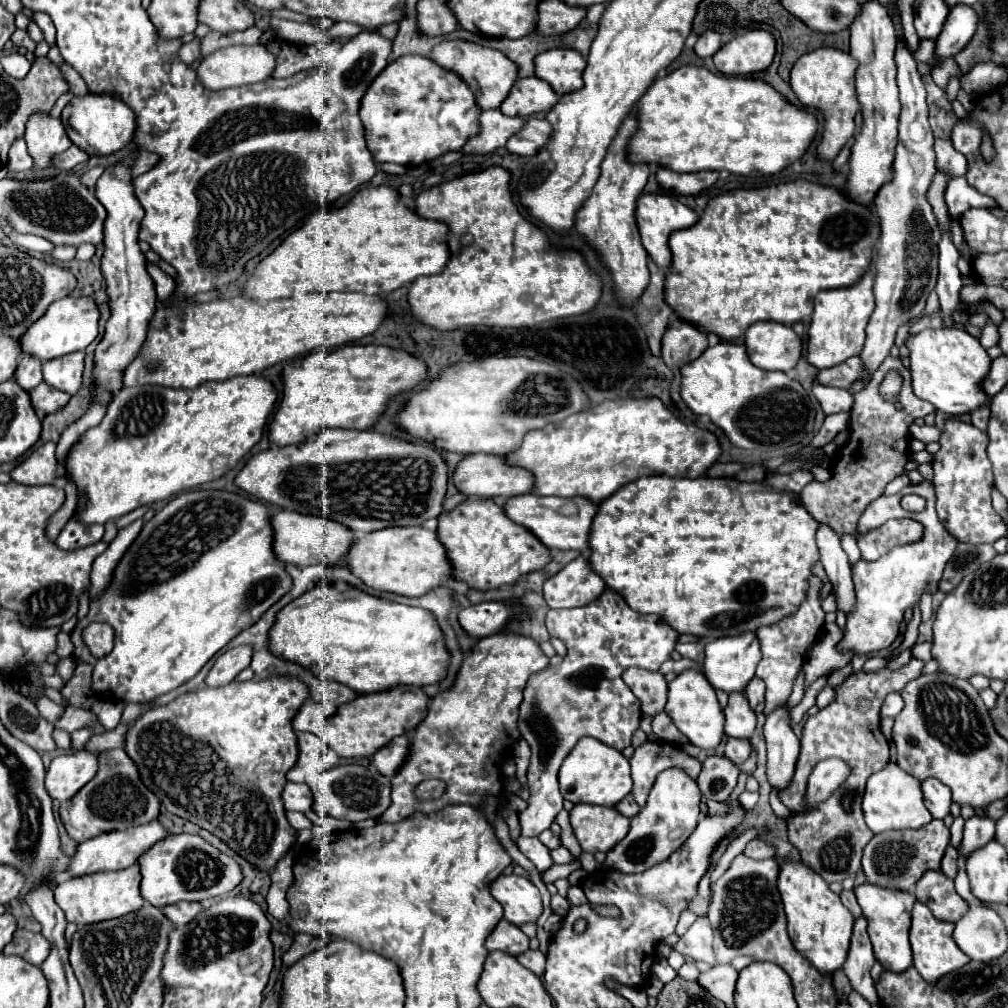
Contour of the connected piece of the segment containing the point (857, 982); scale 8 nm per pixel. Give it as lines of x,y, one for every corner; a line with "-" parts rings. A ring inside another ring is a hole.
858,917
854,921
854,933
852,933
852,941
850,941
850,951
844,963
844,973
848,975
852,987
864,997
868,999
872,1005
878,1003
878,995
876,995
876,987
874,981
870,977
870,969
874,965
874,953
872,953
872,943
870,937
866,933
866,919

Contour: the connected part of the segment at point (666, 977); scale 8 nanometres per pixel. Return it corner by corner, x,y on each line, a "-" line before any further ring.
660,957
656,963
654,963
654,969
652,969
652,977
660,979
662,983
670,983
674,977
676,977
676,971
668,965
666,957

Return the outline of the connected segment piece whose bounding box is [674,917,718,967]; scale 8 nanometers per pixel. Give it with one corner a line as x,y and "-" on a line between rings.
698,917
696,923
688,929
684,937
674,945
674,949
682,955
692,955
696,961
706,961
708,965
716,967
718,961
713,952
714,932
708,917

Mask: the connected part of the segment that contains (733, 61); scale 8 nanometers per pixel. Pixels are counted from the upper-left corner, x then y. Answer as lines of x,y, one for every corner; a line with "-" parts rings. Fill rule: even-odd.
754,29
742,37
728,41
712,57
720,73
740,77
764,71
770,67
776,55
776,41
772,33
764,29

